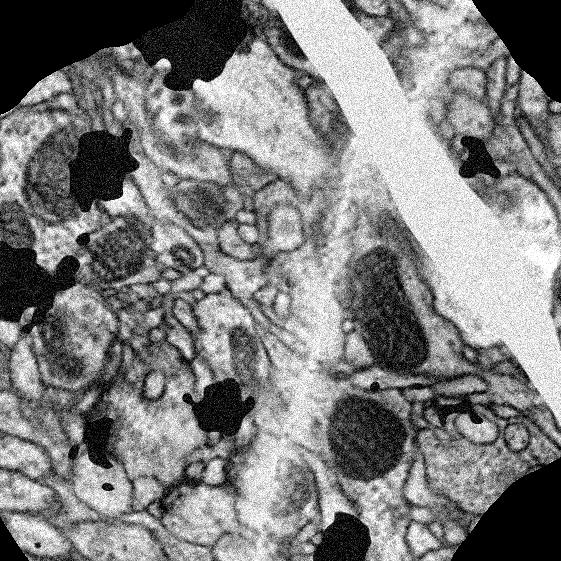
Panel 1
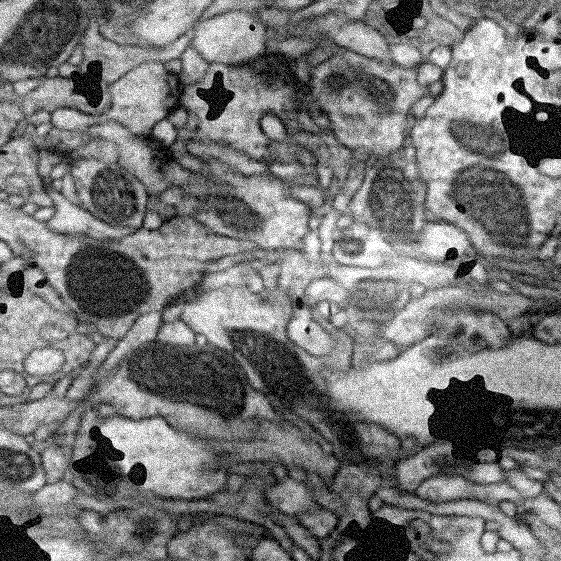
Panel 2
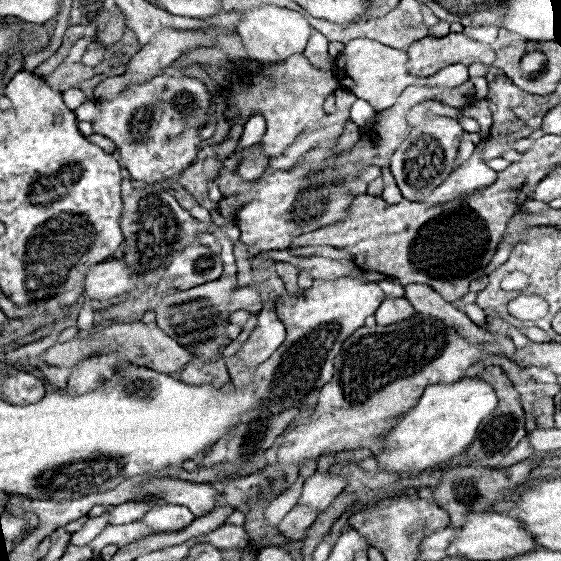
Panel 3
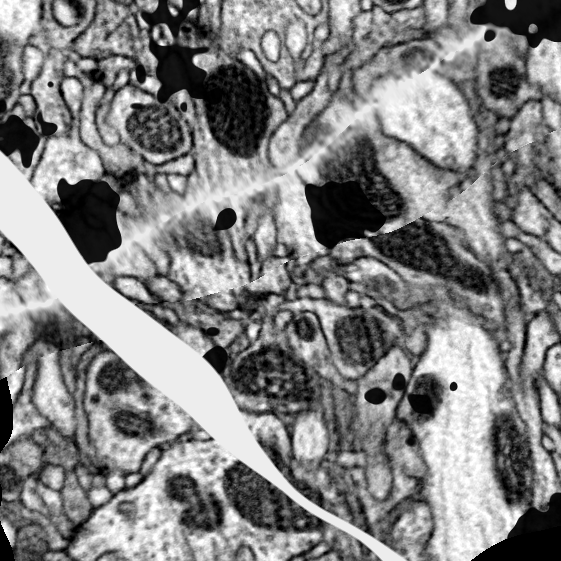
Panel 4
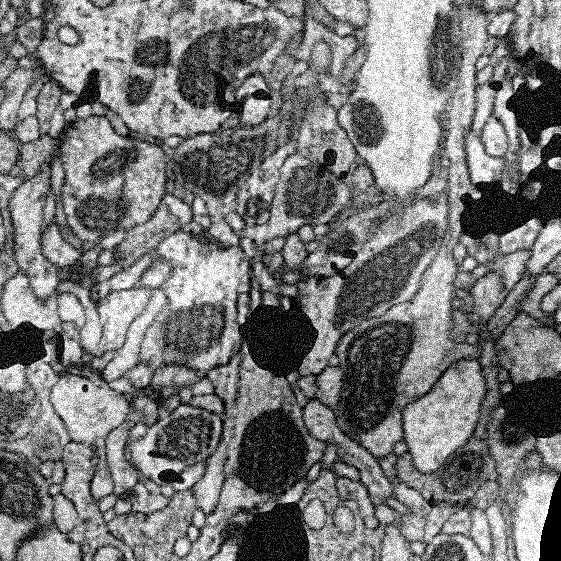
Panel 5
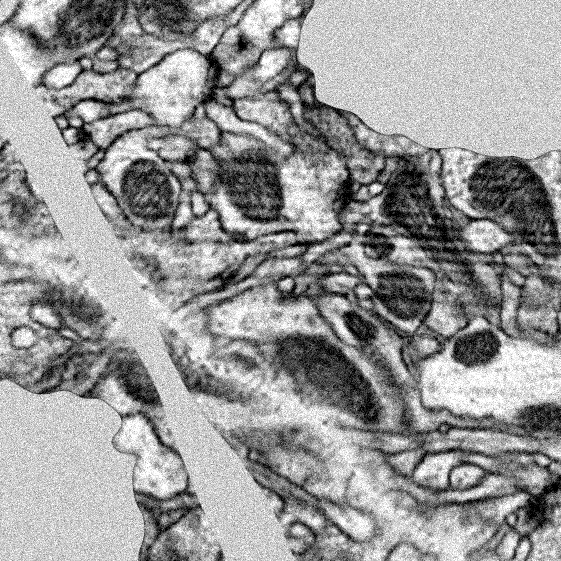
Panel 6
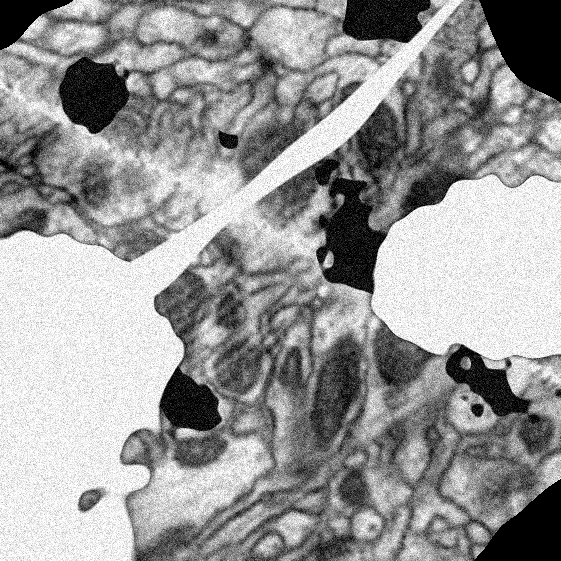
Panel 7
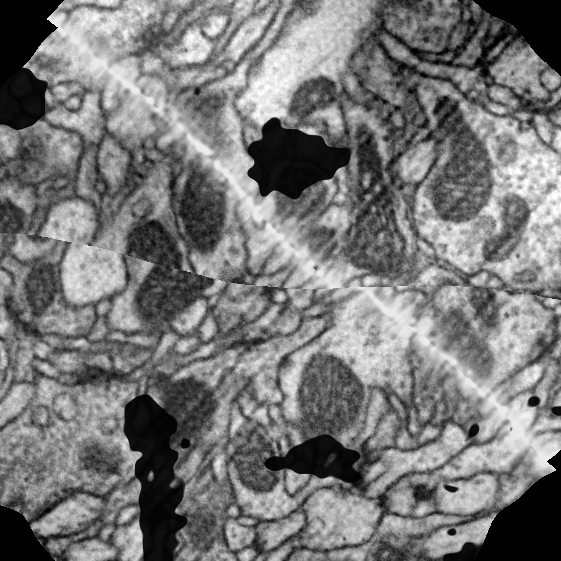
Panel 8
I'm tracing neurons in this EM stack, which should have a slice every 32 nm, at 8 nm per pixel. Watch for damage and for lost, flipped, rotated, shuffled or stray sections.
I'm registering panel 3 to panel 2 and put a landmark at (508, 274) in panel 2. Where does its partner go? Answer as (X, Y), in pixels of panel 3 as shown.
(56, 325)

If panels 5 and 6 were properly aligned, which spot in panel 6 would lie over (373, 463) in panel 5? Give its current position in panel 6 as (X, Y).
(83, 390)

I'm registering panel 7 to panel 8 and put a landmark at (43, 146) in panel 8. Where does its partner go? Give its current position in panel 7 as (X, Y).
(480, 493)

